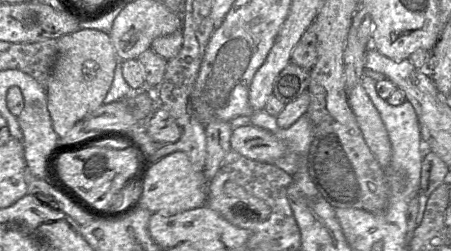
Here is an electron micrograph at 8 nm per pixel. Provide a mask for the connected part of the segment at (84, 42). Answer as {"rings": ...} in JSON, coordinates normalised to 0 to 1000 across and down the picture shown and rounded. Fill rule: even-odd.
{"rings":[[[175,116],[126,155],[126,219],[102,351],[104,430],[129,550],[231,402],[253,311],[259,219],[239,135],[206,116]]]}

